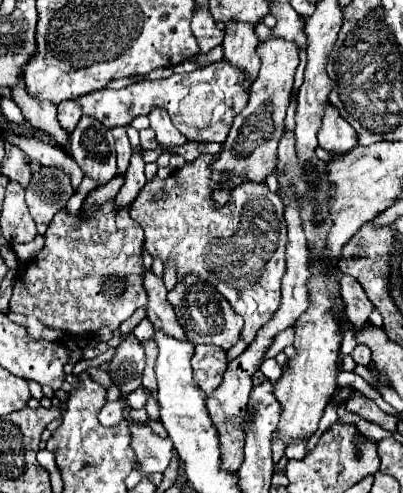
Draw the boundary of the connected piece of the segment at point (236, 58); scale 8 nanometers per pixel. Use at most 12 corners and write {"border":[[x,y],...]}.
{"border":[[225,22],[223,54],[243,68],[247,84],[257,78],[257,24]]}

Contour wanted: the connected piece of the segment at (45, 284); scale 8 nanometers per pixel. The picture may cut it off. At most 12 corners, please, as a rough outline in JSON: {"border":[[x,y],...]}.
{"border":[[63,206],[9,310],[67,334],[147,304],[143,228]]}

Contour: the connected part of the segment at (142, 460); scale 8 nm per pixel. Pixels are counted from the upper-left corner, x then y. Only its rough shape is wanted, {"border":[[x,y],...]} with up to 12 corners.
{"border":[[147,424],[147,438],[131,438],[145,474],[165,472],[171,440],[159,438]]}

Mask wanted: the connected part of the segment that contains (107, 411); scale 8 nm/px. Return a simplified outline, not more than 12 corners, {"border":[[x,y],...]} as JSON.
{"border":[[125,400],[107,402],[99,412],[105,426],[115,426],[123,420]]}

